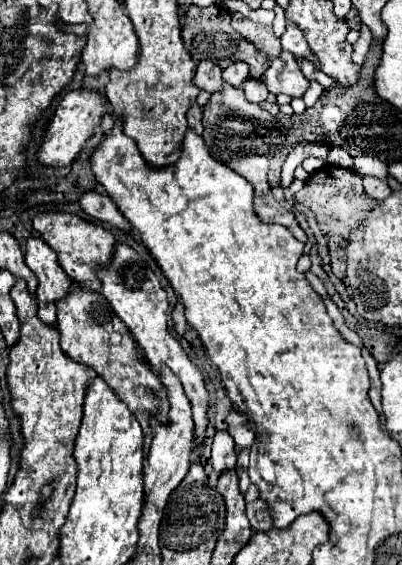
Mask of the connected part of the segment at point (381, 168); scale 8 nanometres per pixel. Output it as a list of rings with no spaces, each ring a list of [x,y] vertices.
[[[364,156],[364,158],[354,158],[354,170],[358,174],[368,174],[368,176],[376,176],[380,180],[386,178],[386,164],[380,162],[374,156]]]

